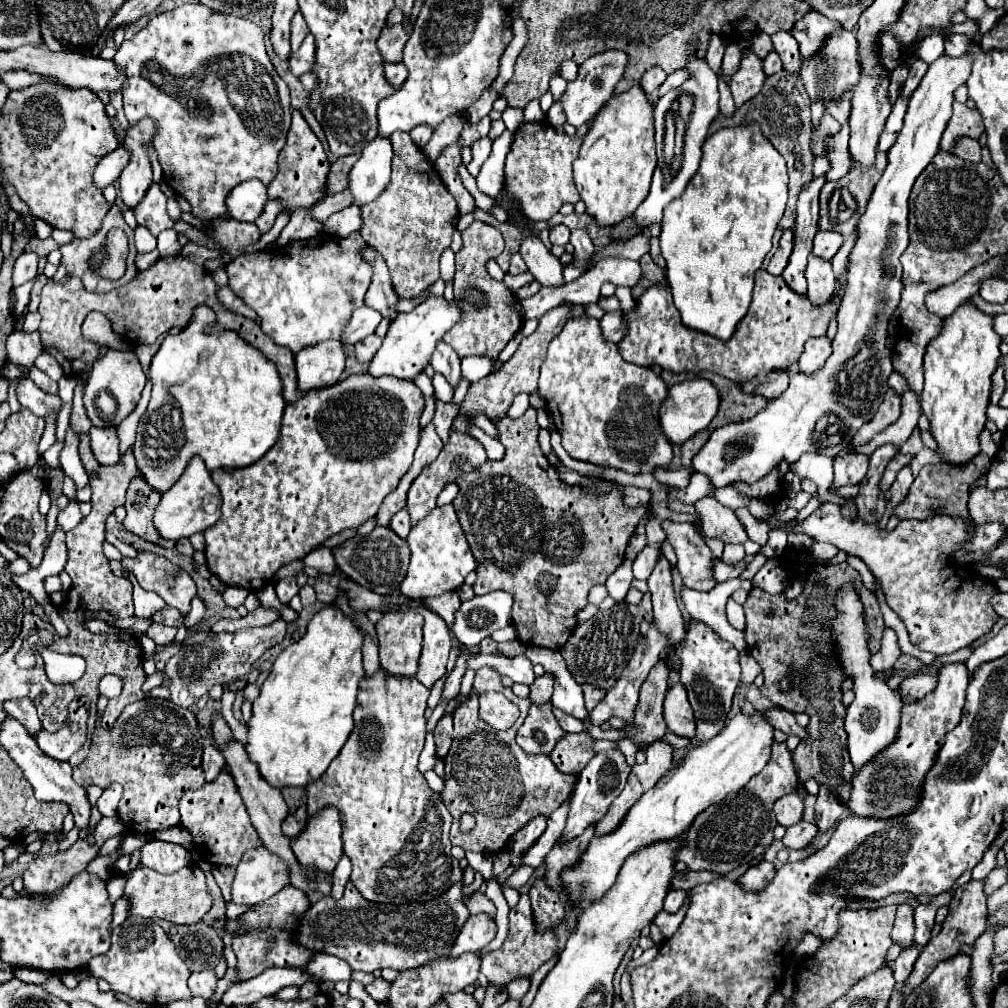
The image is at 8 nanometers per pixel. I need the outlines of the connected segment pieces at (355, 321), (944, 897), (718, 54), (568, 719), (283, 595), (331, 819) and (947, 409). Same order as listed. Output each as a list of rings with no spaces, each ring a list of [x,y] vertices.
[[[364,305],[364,307],[356,309],[356,311],[352,313],[350,323],[348,323],[346,329],[344,329],[344,335],[342,335],[344,343],[346,343],[346,345],[352,345],[352,343],[356,343],[356,341],[372,335],[380,321],[382,321],[382,317],[378,315],[378,311],[372,311],[372,307]]]
[[[946,891],[942,895],[938,895],[932,903],[928,905],[918,905],[914,909],[914,921],[916,921],[916,935],[914,935],[914,943],[916,945],[926,945],[930,941],[930,931],[934,927],[934,917],[938,907],[946,905],[950,901],[950,897],[954,896],[954,891]]]
[[[711,34],[709,46],[706,52],[705,59],[708,61],[710,68],[721,76],[721,64],[724,56],[726,45],[717,34]]]
[[[554,709],[554,715],[556,715],[560,727],[562,727],[566,733],[580,733],[580,731],[584,731],[584,723],[582,723],[580,719],[576,719],[576,717],[572,717],[572,715],[566,715],[566,713],[560,711],[560,709]]]
[[[288,577],[288,579],[282,579],[282,581],[278,581],[276,583],[276,593],[278,593],[278,599],[282,601],[282,603],[290,603],[290,599],[294,597],[294,595],[298,595],[298,583],[296,583],[296,579],[298,577]]]
[[[336,807],[308,815],[304,831],[292,841],[292,851],[302,865],[332,873],[342,855],[342,827]]]
[[[966,301],[950,317],[942,319],[940,333],[926,347],[922,411],[930,421],[930,433],[938,441],[942,459],[954,465],[964,465],[980,453],[978,435],[986,423],[990,377],[998,369],[1002,357],[1002,337],[994,331],[992,323],[994,315]]]

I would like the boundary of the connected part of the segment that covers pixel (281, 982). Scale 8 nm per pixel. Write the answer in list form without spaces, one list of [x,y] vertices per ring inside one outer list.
[[[272,967],[266,969],[264,973],[260,973],[254,979],[248,981],[240,981],[236,985],[232,985],[226,993],[224,993],[224,1005],[226,1007],[234,1007],[234,1005],[252,1005],[256,1001],[260,1001],[266,995],[274,995],[278,993],[282,987],[288,985],[302,985],[306,979],[314,979],[308,973],[304,973],[304,969],[282,969],[282,967]]]

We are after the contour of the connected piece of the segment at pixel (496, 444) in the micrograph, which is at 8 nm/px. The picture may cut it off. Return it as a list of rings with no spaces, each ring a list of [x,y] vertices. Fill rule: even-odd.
[[[474,427],[474,429],[470,431],[470,435],[476,437],[476,439],[486,447],[488,459],[492,459],[492,461],[500,461],[500,459],[504,457],[504,445],[502,445],[500,441],[496,441],[496,439],[490,439],[480,427]]]

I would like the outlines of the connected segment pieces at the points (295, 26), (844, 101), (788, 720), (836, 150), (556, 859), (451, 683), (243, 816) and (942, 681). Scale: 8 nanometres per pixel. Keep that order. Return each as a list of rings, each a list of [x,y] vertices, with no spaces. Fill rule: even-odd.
[[[298,11],[292,19],[292,51],[296,51],[300,47],[300,43],[304,41],[304,37],[308,35],[308,25],[304,21],[304,15]]]
[[[846,93],[838,103],[828,103],[826,105],[826,109],[828,109],[828,113],[834,117],[834,119],[838,119],[840,123],[846,123],[846,119],[848,119],[848,115],[850,115],[850,93]]]
[[[772,707],[764,715],[768,715],[768,723],[772,723],[774,729],[784,731],[786,735],[798,735],[800,739],[806,739],[806,729],[800,727],[794,719],[794,715],[782,707]]]
[[[848,122],[842,125],[842,129],[834,135],[828,135],[824,139],[826,145],[826,157],[830,161],[830,171],[828,171],[828,181],[842,179],[850,169],[852,169],[852,159],[848,150],[850,138],[850,127]]]
[[[596,825],[592,827],[586,827],[586,831],[582,835],[578,835],[576,839],[570,839],[570,843],[556,843],[552,847],[552,851],[546,855],[546,873],[544,877],[548,879],[548,885],[556,891],[560,891],[560,871],[566,869],[566,867],[572,867],[582,851],[586,851],[590,839],[594,837],[596,833]]]
[[[456,637],[452,639],[454,641],[454,645],[460,649],[460,655],[458,655],[458,661],[456,661],[456,667],[452,669],[452,673],[448,675],[448,679],[446,679],[446,683],[444,683],[444,691],[442,691],[442,699],[452,699],[452,697],[456,697],[458,695],[458,691],[460,691],[460,683],[462,683],[462,677],[464,677],[464,673],[466,673],[466,665],[468,665],[468,659],[472,657],[468,651],[464,651],[464,647],[460,645],[460,643],[456,643]]]
[[[224,769],[216,781],[206,783],[196,791],[186,791],[186,795],[180,799],[180,815],[182,815],[182,827],[186,827],[192,833],[194,843],[214,865],[236,867],[240,863],[240,857],[248,849],[256,849],[262,845],[256,829],[248,819],[242,797],[228,769]]]
[[[964,661],[948,663],[938,671],[938,685],[932,693],[902,707],[902,723],[896,743],[884,749],[884,755],[878,755],[872,763],[868,763],[868,767],[856,771],[856,777],[852,781],[854,789],[848,799],[848,807],[854,815],[886,819],[910,813],[914,809],[920,797],[924,775],[932,767],[934,757],[944,743],[944,735],[960,721],[968,677],[970,673]]]

